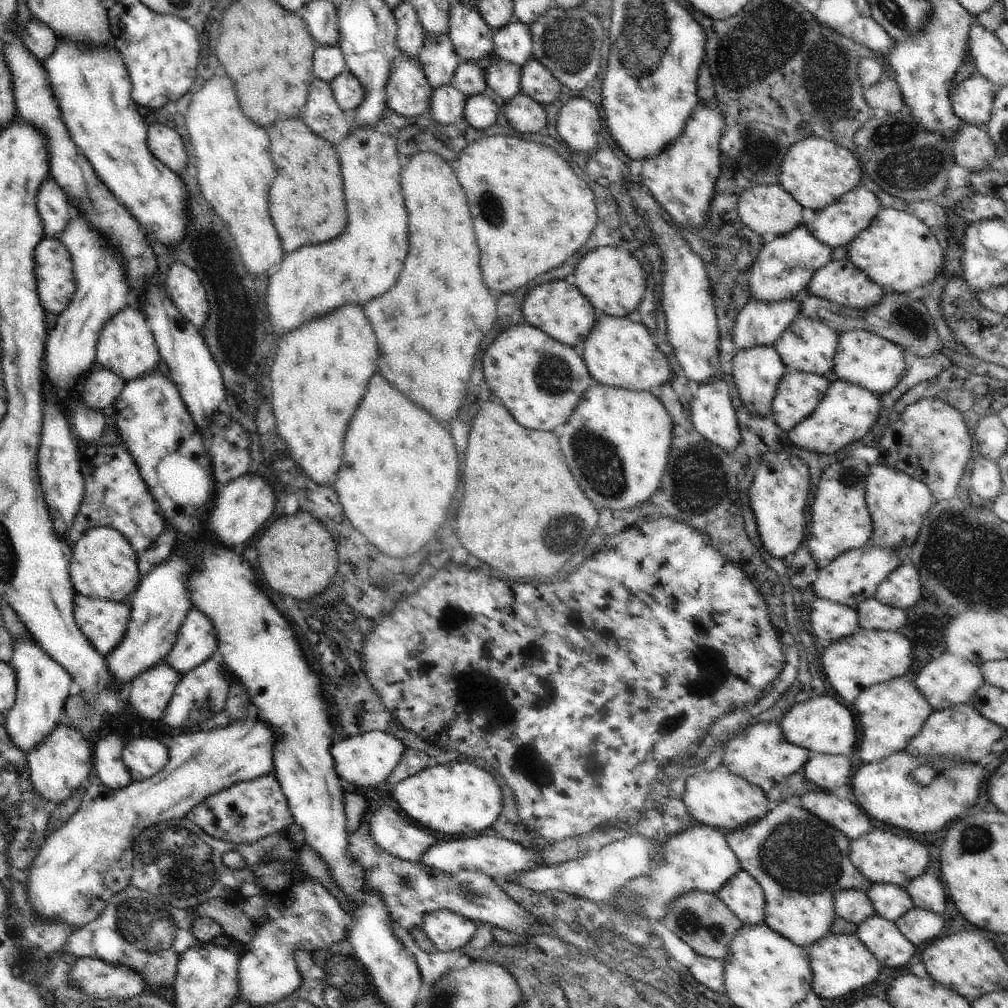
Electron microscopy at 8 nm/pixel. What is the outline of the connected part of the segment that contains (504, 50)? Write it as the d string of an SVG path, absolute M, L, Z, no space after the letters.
M513 19L506 26L498 28L493 37L493 56L518 67L533 58L533 42L530 27Z

